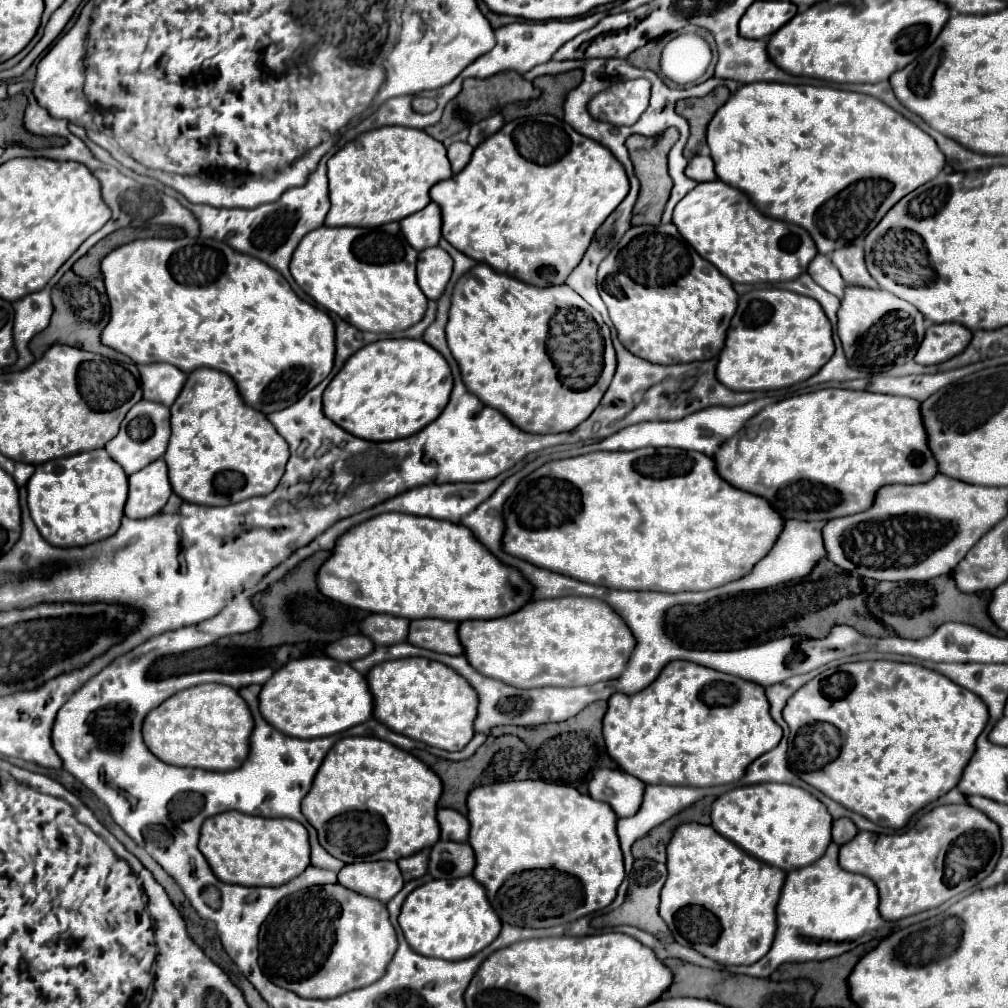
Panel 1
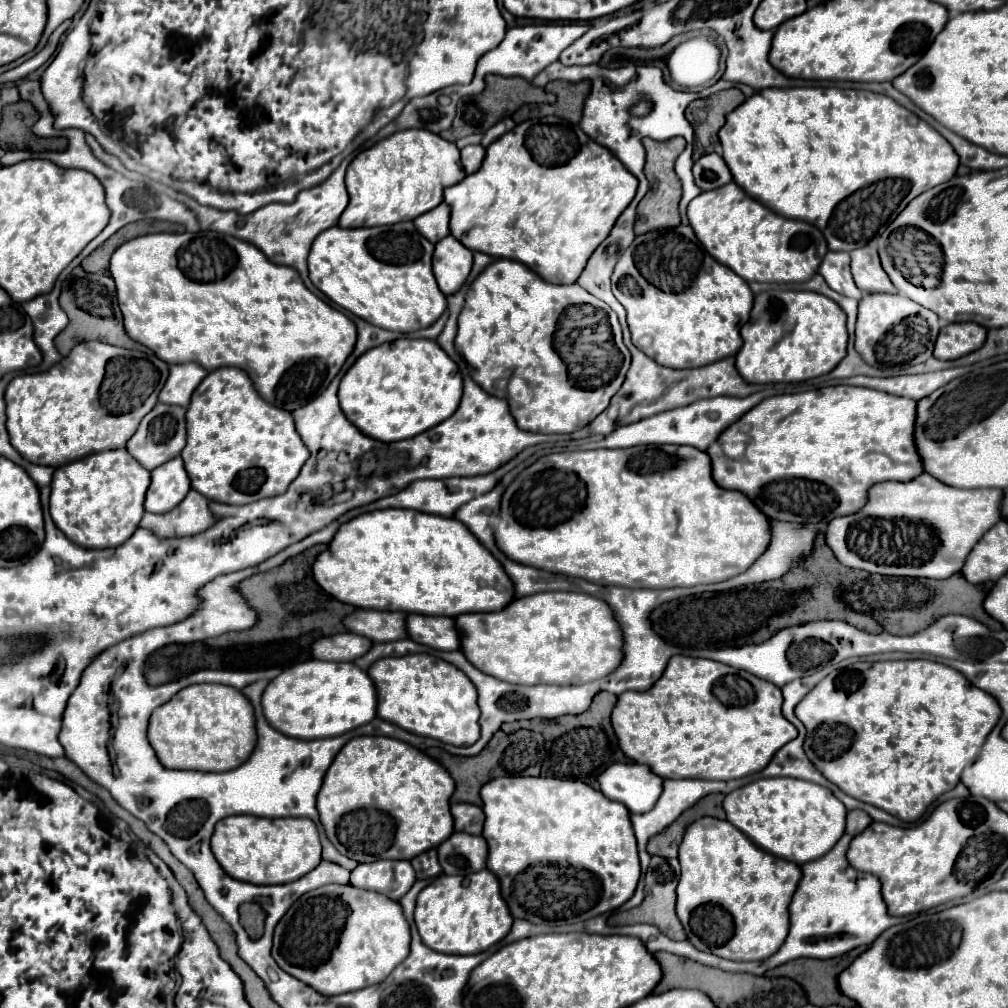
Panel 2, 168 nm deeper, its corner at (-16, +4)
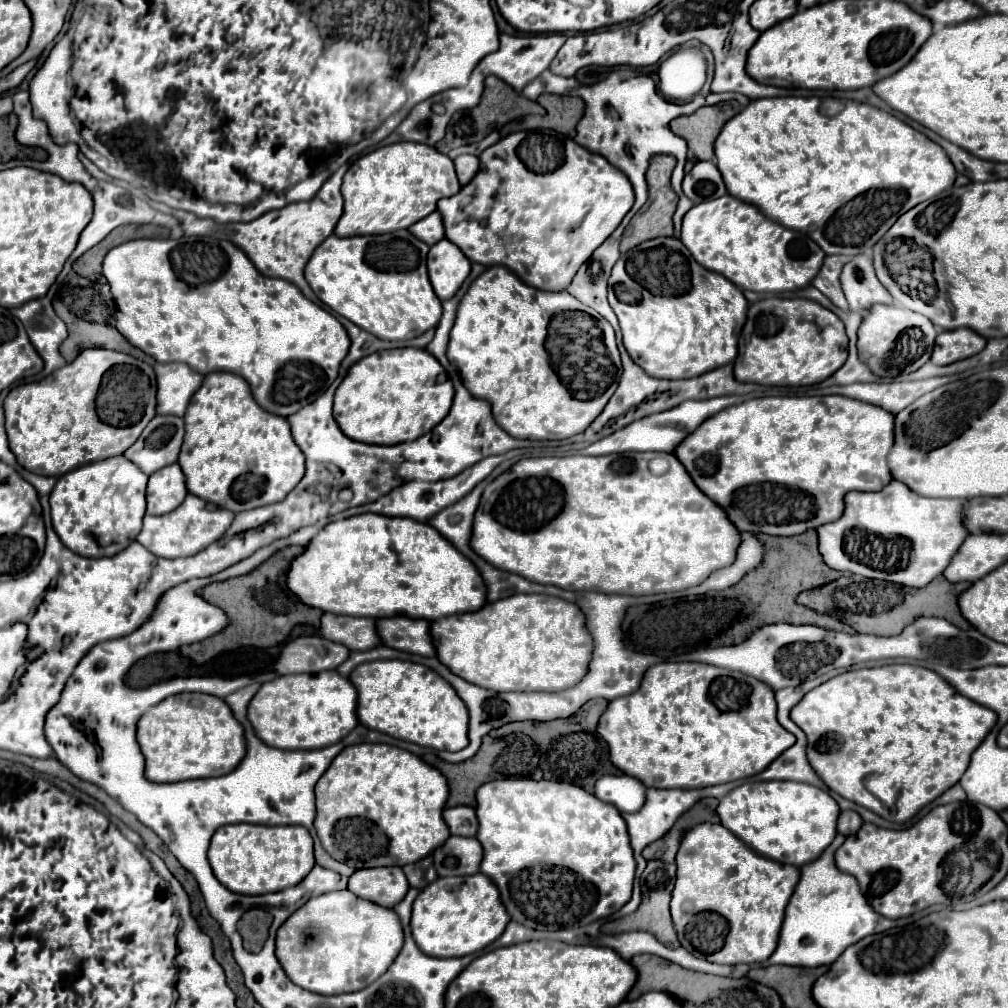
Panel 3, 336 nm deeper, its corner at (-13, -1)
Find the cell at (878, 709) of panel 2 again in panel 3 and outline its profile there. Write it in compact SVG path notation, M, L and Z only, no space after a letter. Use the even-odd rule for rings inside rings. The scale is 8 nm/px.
M891 664L851 670L827 680L793 706L791 718L807 734L809 764L833 792L889 822L905 822L961 780L973 750L995 726L997 714L957 694L933 670Z

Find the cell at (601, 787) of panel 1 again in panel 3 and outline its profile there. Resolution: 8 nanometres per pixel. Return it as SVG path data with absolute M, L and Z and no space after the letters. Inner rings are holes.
M625 774L603 776L595 784L595 796L607 804L613 804L619 812L637 812L645 802L645 786Z

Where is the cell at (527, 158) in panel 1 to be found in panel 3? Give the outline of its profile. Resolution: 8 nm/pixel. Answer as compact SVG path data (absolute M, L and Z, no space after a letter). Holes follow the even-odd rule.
M555 130L509 134L485 150L479 162L475 178L455 196L443 198L437 204L445 224L445 238L457 244L471 262L485 266L501 264L539 290L565 290L579 266L611 236L633 206L633 188L621 170Z

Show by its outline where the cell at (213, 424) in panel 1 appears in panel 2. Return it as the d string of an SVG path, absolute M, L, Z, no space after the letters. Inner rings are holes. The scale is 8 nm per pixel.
M220 367L206 375L192 395L186 411L186 423L188 443L182 449L184 467L192 481L192 489L210 501L246 505L270 495L282 495L308 459L308 449L294 429L292 415L284 409L274 409L268 405L254 389L250 377L238 367Z

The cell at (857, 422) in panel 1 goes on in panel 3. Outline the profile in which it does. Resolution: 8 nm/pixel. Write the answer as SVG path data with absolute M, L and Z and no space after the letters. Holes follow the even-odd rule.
M767 396L767 398L753 398L741 404L735 404L731 408L721 410L719 414L707 418L695 432L691 432L675 450L679 462L683 462L685 470L701 488L701 492L711 498L719 508L725 510L727 518L733 522L733 526L739 532L753 532L753 534L769 534L769 536L795 536L803 534L809 528L819 528L827 522L835 522L843 514L843 496L851 490L859 492L877 492L881 486L887 486L891 482L891 474L887 468L887 454L893 446L893 414L865 402L857 402L845 396L801 396L801 398L789 398L789 396Z

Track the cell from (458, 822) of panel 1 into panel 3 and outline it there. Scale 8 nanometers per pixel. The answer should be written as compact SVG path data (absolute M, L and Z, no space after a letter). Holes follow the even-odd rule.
M453 806L443 810L443 818L451 830L451 834L457 836L475 836L477 834L477 816L471 806Z

